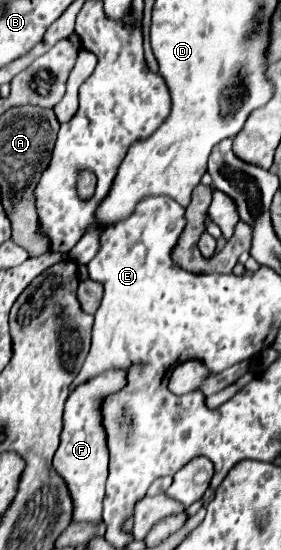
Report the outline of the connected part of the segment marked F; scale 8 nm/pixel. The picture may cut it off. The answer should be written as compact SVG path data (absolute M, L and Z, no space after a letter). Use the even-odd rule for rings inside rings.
M108 371L90 379L70 393L64 411L64 429L60 435L60 447L54 455L54 469L66 481L70 497L72 497L72 523L102 523L102 501L104 501L104 483L108 475L108 447L106 433L100 419L100 403L102 399L124 387L126 379L120 371Z

